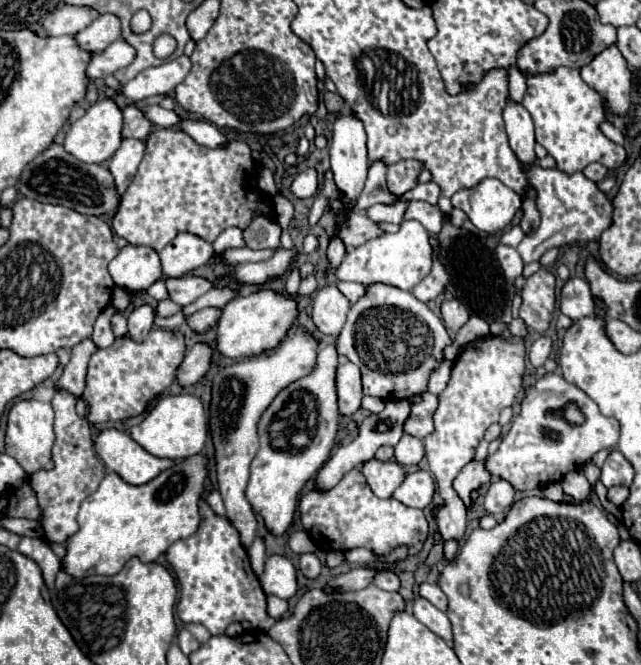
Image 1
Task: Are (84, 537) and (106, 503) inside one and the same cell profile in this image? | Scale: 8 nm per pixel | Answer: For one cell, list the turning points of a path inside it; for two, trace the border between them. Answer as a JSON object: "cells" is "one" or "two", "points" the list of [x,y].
{"cells":"one","points":[[92,520]]}

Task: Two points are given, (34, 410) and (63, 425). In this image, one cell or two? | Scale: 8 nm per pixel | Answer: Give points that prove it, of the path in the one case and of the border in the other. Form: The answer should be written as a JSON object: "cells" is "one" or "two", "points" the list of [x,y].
{"cells":"two","points":[[29,476],[40,469],[53,469],[54,466],[51,450],[55,443],[55,433],[53,430],[55,413],[51,403]]}

